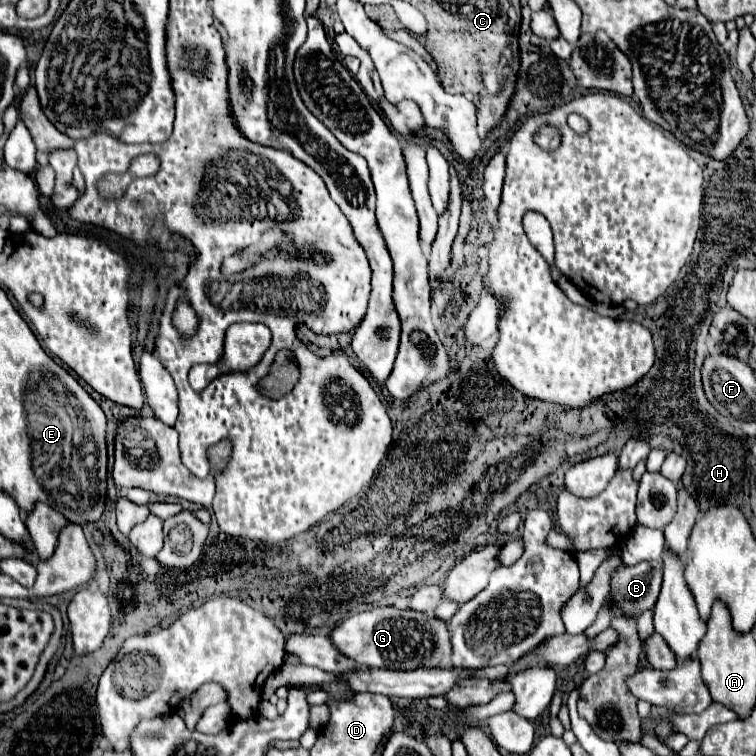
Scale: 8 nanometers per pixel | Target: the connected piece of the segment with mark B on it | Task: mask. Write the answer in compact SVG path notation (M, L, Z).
M641 561L635 567L619 565L611 575L611 597L619 613L637 617L645 609L653 609L661 589L661 563Z

